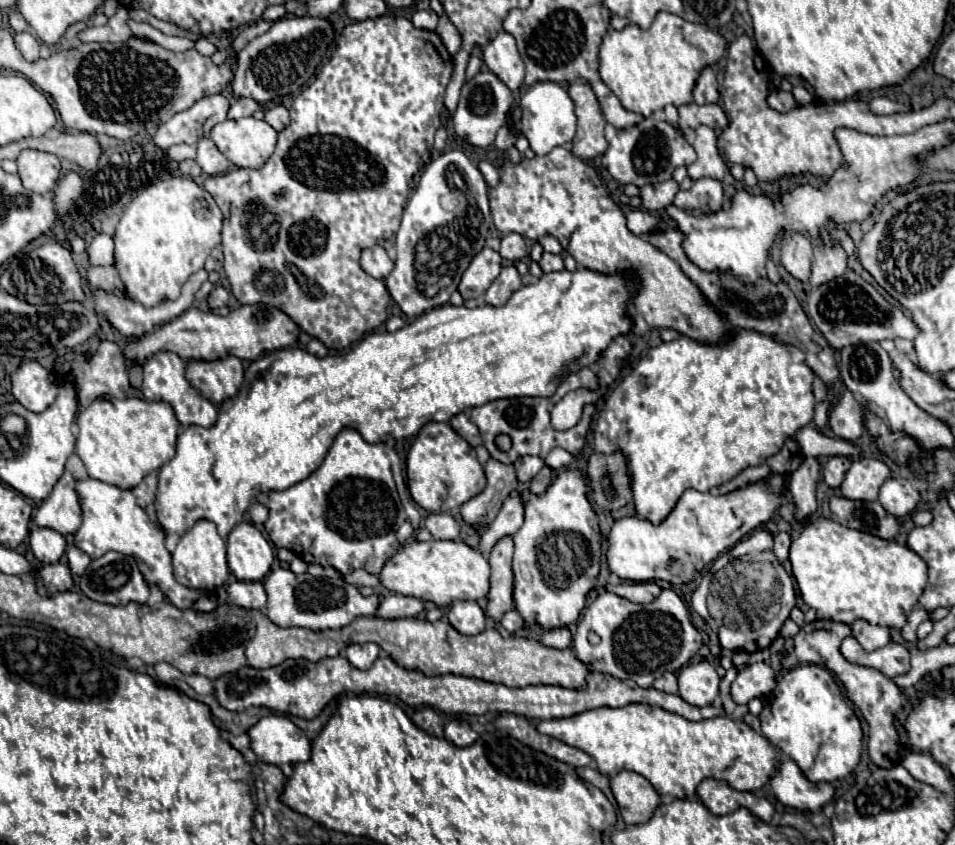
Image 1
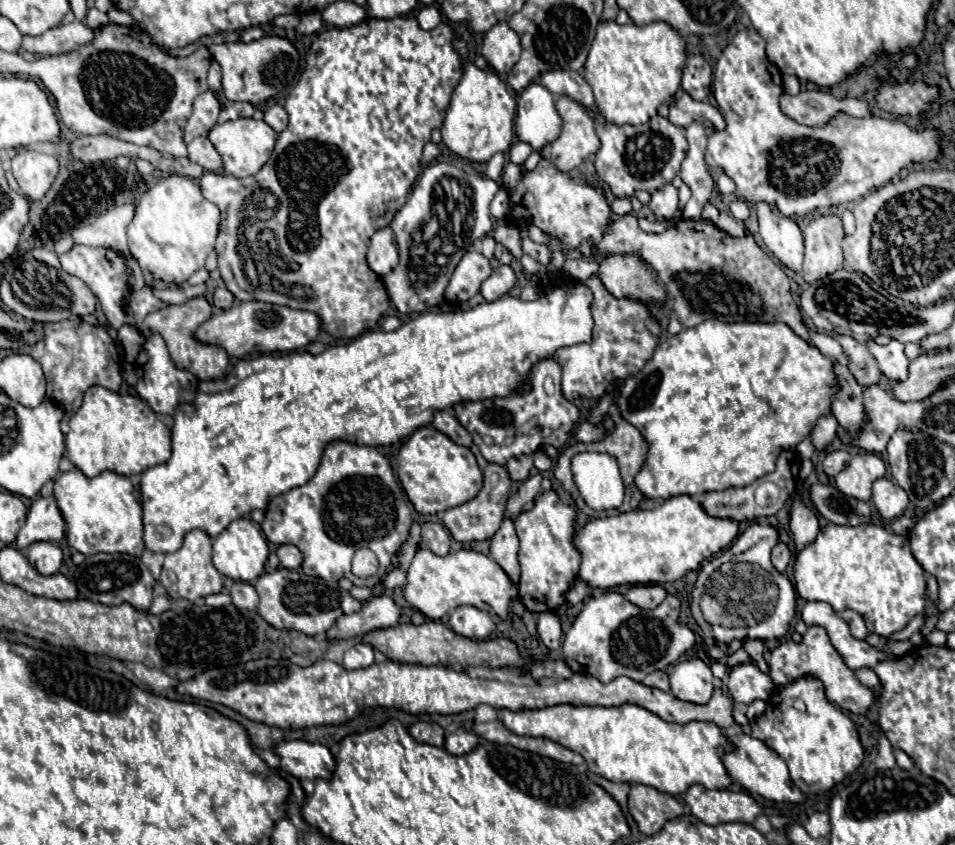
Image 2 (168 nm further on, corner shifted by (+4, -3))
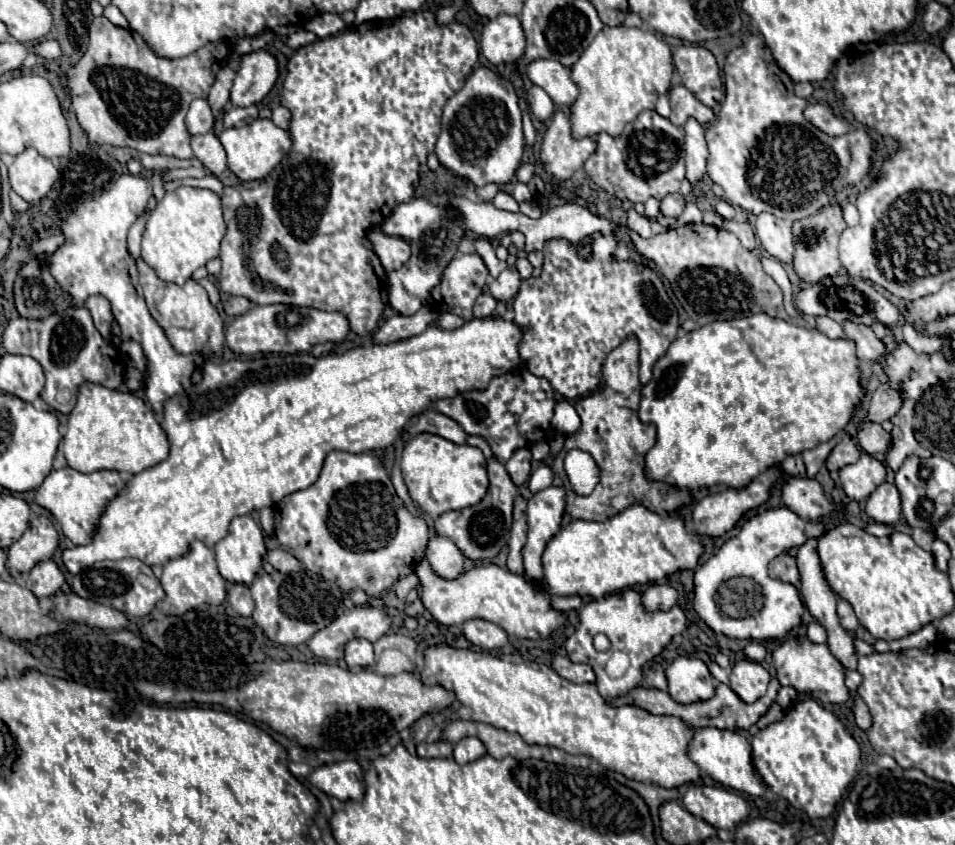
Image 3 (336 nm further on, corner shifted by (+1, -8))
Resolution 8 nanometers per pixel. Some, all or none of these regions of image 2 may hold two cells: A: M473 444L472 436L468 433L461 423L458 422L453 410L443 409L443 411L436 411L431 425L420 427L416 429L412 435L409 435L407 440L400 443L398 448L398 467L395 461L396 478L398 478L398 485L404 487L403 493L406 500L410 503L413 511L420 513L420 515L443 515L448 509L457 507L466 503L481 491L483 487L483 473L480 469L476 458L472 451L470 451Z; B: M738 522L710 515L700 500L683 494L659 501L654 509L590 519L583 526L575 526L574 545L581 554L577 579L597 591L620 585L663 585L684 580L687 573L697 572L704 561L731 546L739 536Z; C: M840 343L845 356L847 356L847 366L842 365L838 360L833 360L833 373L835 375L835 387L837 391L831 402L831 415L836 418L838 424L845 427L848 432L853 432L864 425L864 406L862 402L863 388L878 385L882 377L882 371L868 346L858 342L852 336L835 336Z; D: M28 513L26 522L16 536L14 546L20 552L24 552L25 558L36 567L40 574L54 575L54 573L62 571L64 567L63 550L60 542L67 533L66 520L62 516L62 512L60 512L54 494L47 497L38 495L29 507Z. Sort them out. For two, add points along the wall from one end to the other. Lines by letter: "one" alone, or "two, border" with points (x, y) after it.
A: two, border (431, 425), (458, 444), (468, 447)
B: one
C: two, border (847, 366), (848, 372), (862, 388)
D: two, border (59, 544), (49, 540), (36, 540), (23, 551)

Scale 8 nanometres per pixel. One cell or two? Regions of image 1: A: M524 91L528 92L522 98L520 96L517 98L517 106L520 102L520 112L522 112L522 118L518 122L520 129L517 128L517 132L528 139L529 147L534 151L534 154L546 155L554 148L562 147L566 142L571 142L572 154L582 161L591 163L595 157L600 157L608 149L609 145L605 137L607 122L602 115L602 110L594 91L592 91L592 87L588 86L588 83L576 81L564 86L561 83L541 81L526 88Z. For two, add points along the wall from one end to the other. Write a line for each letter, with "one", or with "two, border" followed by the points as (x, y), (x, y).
A: two, border (566, 86), (565, 88), (573, 103), (573, 111), (576, 117), (575, 132), (571, 141)

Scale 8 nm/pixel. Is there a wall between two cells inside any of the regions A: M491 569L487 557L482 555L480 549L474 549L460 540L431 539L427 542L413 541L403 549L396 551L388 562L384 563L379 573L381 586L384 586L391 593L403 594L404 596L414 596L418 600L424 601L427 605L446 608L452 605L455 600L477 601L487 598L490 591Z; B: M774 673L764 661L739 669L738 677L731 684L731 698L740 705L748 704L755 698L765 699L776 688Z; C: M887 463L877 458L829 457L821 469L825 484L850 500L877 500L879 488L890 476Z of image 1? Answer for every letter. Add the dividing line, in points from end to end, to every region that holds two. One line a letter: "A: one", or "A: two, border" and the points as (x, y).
A: one
B: one
C: two, border (853, 458), (851, 465), (839, 484), (838, 490)

